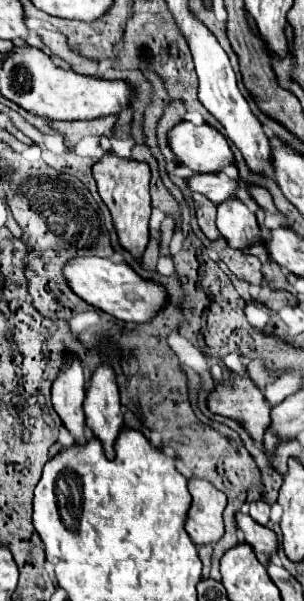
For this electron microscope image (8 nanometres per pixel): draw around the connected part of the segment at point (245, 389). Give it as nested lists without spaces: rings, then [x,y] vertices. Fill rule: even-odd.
[[[245,366],[241,368],[241,372],[229,370],[229,378],[215,384],[213,392],[207,396],[207,408],[211,414],[219,414],[219,416],[225,416],[225,418],[239,422],[247,430],[251,440],[263,444],[263,434],[271,426],[271,404],[265,400],[261,390],[253,384]]]

